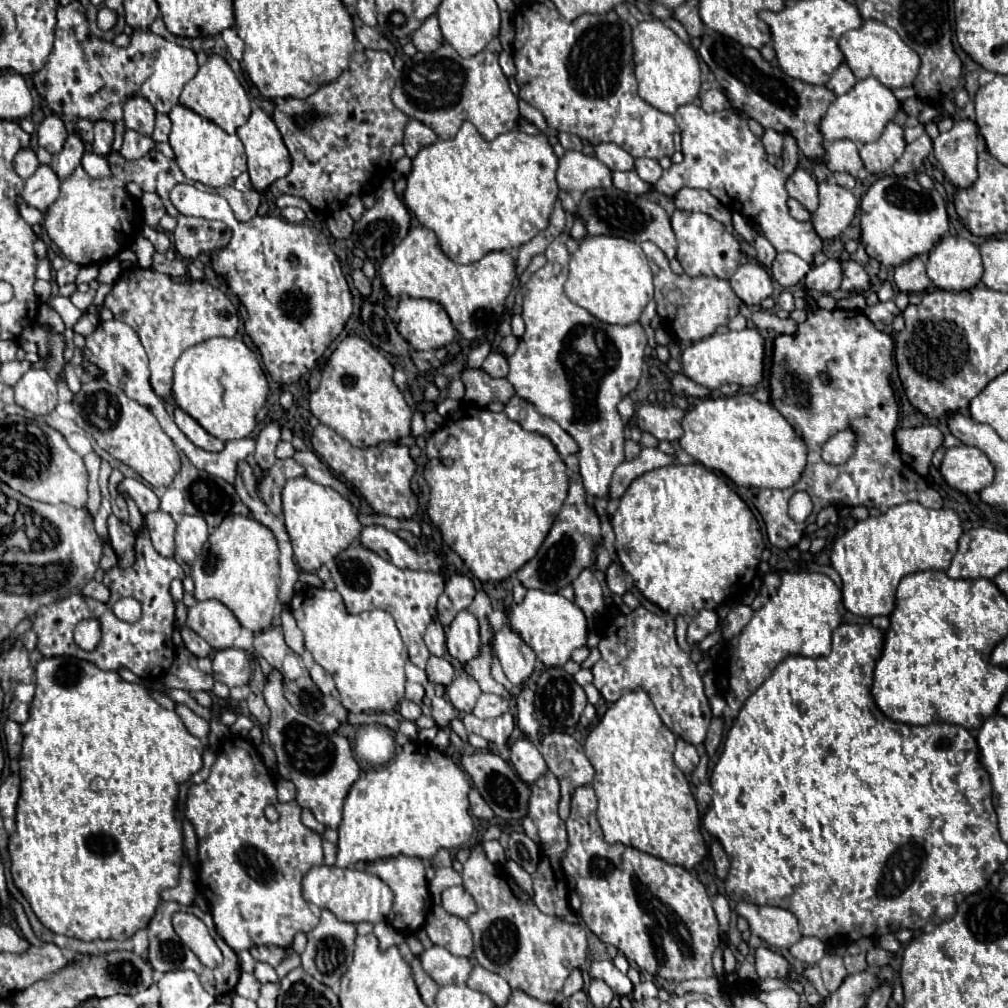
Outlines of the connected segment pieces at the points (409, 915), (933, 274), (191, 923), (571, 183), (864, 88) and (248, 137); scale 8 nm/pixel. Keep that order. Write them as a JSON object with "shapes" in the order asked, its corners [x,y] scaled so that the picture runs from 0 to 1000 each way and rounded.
{"shapes":[[[[394,848],[394,850],[386,850],[386,852],[376,852],[370,856],[364,856],[364,866],[374,868],[378,874],[382,874],[392,892],[390,892],[390,902],[386,906],[386,916],[398,924],[398,926],[412,926],[420,920],[422,916],[422,894],[426,890],[424,884],[424,872],[422,872],[422,860],[418,856],[418,852],[414,850],[402,850],[402,848]]],[[[938,233],[934,241],[922,249],[920,273],[928,285],[938,289],[963,287],[975,273],[971,247],[951,233]]],[[[176,904],[176,908],[172,908],[172,922],[203,959],[213,961],[221,955],[221,947],[217,939],[213,938],[211,930],[207,928],[203,916],[197,910],[193,910],[191,906]]],[[[561,150],[555,158],[553,184],[563,191],[580,191],[592,186],[606,186],[604,166],[592,156],[578,154],[576,150]]],[[[866,76],[854,78],[854,80],[848,82],[848,86],[844,90],[830,96],[822,104],[818,116],[813,122],[813,130],[816,134],[816,140],[842,138],[842,140],[848,140],[848,142],[862,142],[862,140],[868,140],[874,134],[878,124],[888,116],[890,108],[892,108],[892,100],[888,98],[884,88],[880,88],[878,84],[874,84]]],[[[253,108],[245,122],[239,124],[235,128],[235,136],[241,140],[243,144],[243,150],[245,150],[245,158],[247,158],[247,176],[249,176],[249,182],[255,189],[263,189],[273,178],[279,178],[283,176],[287,170],[289,170],[289,158],[287,158],[287,150],[279,138],[279,132],[277,128],[273,126],[271,118],[259,110],[259,108]]]]}

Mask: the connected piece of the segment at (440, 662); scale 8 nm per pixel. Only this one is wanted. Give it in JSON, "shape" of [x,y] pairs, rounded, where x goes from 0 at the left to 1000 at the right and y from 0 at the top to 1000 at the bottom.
{"shape":[[[432,650],[426,652],[422,666],[424,666],[424,672],[426,672],[428,678],[438,678],[438,680],[441,680],[441,682],[449,676],[449,670],[451,670],[449,660],[447,660],[443,654],[432,652]]]}

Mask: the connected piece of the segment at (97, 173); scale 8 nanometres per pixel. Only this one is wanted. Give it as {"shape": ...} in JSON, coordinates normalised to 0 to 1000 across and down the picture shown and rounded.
{"shape":[[[86,150],[86,152],[82,154],[80,164],[82,164],[82,168],[84,168],[84,170],[86,170],[90,176],[100,178],[100,176],[108,176],[108,174],[110,174],[106,158],[104,158],[102,154],[92,152],[92,150]]]}

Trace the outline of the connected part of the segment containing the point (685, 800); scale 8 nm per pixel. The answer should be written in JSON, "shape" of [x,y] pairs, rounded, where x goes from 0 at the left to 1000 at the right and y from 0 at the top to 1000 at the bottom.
{"shape":[[[626,686],[610,695],[596,715],[580,733],[580,749],[590,763],[588,783],[594,793],[592,813],[602,836],[618,836],[638,846],[658,852],[664,858],[688,862],[699,848],[701,840],[693,824],[693,805],[686,781],[678,765],[668,755],[670,729],[654,713],[644,689],[640,686]]]}

